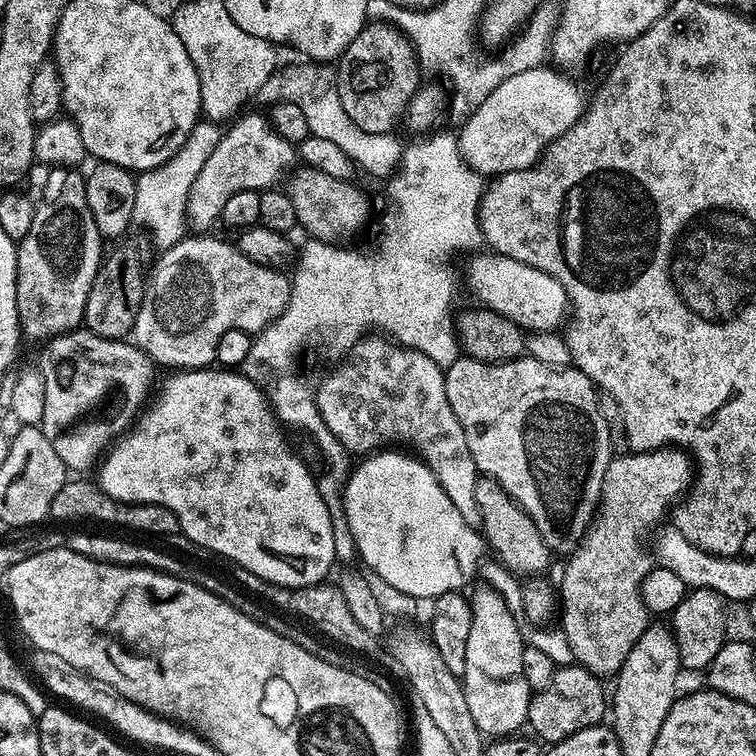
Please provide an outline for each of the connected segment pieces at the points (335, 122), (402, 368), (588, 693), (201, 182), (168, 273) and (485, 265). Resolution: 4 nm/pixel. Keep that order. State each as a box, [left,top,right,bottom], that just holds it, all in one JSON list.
[[254,60,404,180],[315,334,480,525],[527,662,610,746],[187,112,298,227],[131,234,292,370],[472,254,570,334]]

